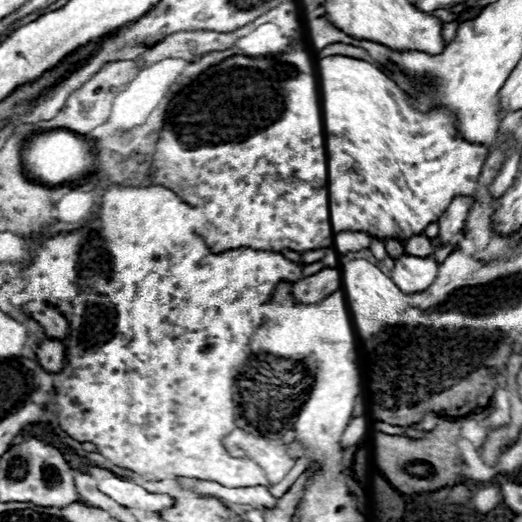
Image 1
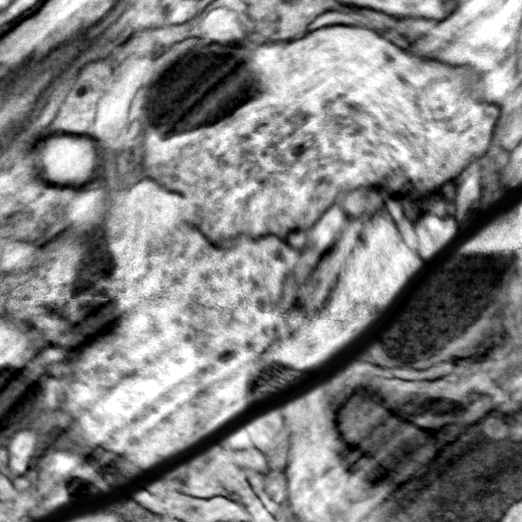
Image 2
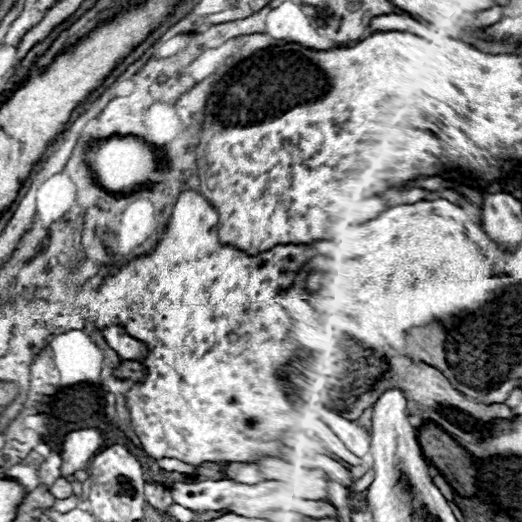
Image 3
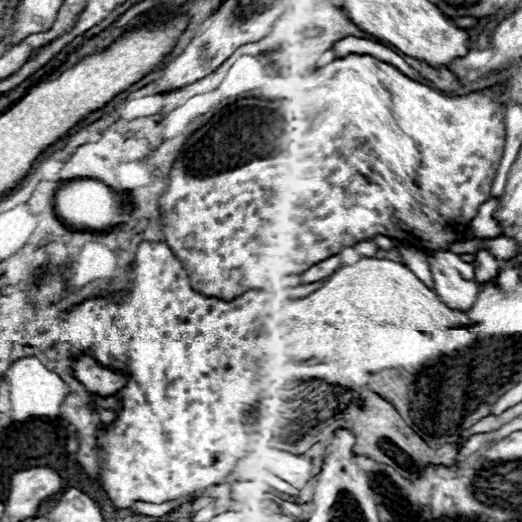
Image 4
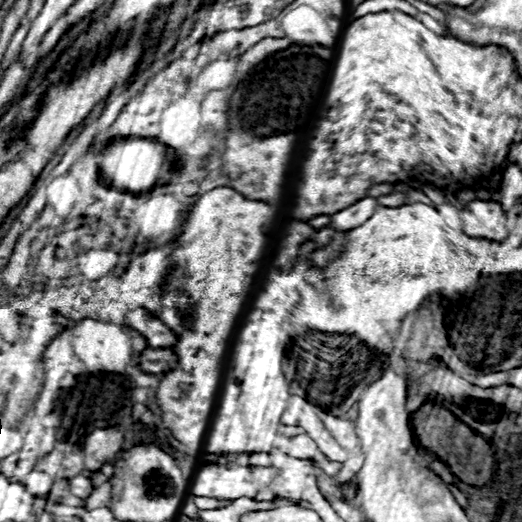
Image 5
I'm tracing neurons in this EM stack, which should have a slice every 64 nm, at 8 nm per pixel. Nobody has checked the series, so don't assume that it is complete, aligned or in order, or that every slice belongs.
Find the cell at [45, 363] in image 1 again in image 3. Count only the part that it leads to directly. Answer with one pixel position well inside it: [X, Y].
[128, 370]

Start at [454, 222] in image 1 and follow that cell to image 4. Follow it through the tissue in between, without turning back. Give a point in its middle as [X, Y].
[487, 265]

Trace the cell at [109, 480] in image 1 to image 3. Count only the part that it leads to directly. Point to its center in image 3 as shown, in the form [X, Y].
[227, 496]

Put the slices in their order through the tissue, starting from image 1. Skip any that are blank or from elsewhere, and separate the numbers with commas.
1, 2, 5, 3, 4

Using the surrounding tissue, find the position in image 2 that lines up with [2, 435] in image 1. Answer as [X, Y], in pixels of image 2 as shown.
[20, 449]

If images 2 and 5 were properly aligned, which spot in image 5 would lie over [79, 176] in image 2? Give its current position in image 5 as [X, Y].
[139, 181]

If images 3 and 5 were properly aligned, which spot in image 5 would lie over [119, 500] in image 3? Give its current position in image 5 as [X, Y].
[155, 500]

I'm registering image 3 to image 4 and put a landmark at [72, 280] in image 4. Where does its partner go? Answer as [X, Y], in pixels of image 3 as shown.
[116, 250]

